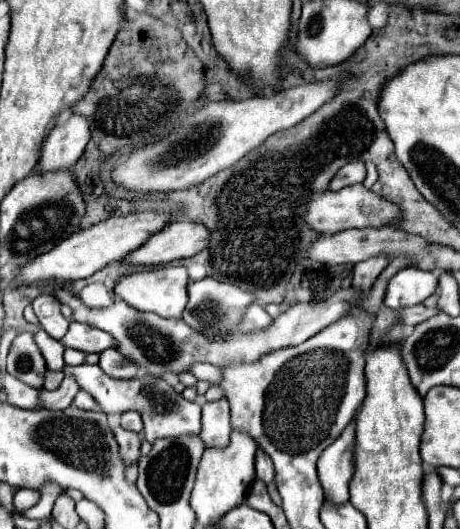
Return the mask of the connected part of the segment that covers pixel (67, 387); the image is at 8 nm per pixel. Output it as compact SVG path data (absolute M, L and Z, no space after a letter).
M64 376L60 388L56 388L54 392L40 392L40 402L44 408L62 410L74 400L78 390L80 388L78 388L78 382L74 380L74 376Z

